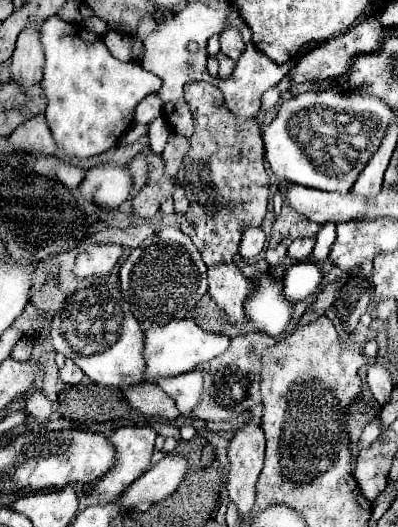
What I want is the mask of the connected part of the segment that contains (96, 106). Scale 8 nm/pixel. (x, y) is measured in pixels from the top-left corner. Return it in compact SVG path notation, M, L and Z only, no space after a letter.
M51 16L43 26L41 26L41 44L45 48L45 70L43 70L43 92L49 100L45 118L49 124L49 130L53 132L55 142L63 148L63 154L77 156L77 158L91 158L97 154L107 152L109 148L117 146L119 138L131 128L133 118L135 118L135 108L137 104L153 92L159 92L161 80L155 74L149 74L143 70L139 62L121 62L113 58L103 44L101 36L63 22L59 16Z

